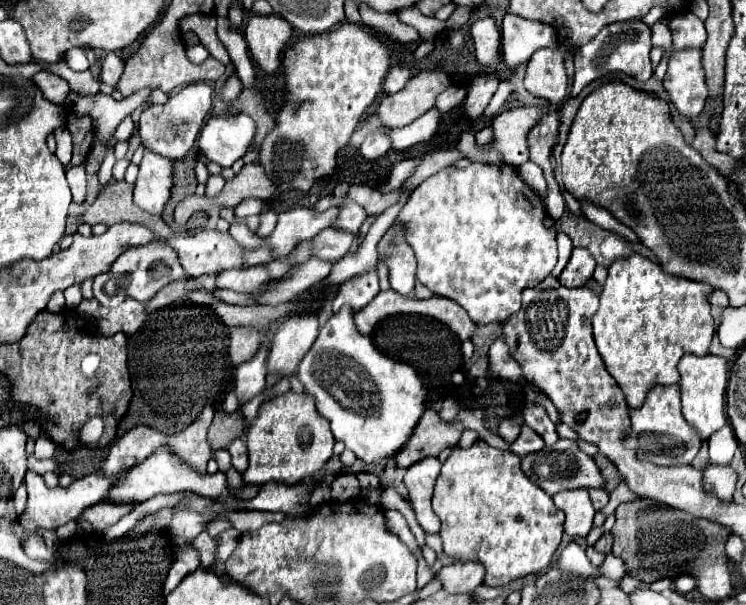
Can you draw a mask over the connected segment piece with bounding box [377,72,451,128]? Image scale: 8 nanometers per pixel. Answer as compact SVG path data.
M421 72L413 76L401 92L385 96L379 102L377 116L389 128L407 126L431 110L437 94L447 86L451 86L451 78L445 72Z

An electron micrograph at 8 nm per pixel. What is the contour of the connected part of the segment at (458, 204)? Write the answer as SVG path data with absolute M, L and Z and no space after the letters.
M471 164L467 168L455 168L449 166L433 176L429 176L427 180L423 180L415 192L409 196L407 204L401 208L397 222L403 222L407 226L407 234L405 240L411 244L411 248L415 250L417 256L417 280L427 286L433 294L437 296L445 296L455 300L459 306L463 306L469 314L469 318L477 324L489 324L489 322L505 322L513 312L517 312L521 308L521 292L525 288L533 288L537 286L543 278L549 276L549 272L553 270L553 266L557 264L557 242L555 242L555 230L543 226L543 218L545 218L545 210L541 208L539 198L533 194L533 190L519 178L517 170L509 164Z

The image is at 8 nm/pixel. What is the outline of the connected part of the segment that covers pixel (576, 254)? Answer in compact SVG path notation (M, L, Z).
M573 248L571 258L559 276L559 282L567 288L585 286L591 280L595 266L597 266L597 262L587 248Z

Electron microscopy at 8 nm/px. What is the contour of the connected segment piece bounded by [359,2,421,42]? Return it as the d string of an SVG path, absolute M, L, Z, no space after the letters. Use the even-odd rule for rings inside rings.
M359 4L359 14L361 14L361 20L363 24L375 28L375 30L381 30L381 32L387 32L393 40L399 40L399 42L419 42L419 34L415 28L403 24L395 12L377 12L373 10L371 6L367 4Z

